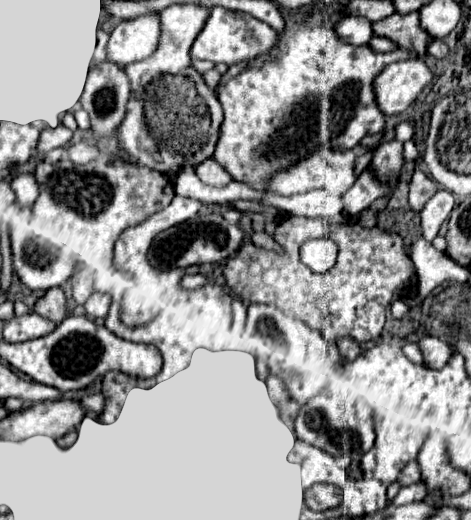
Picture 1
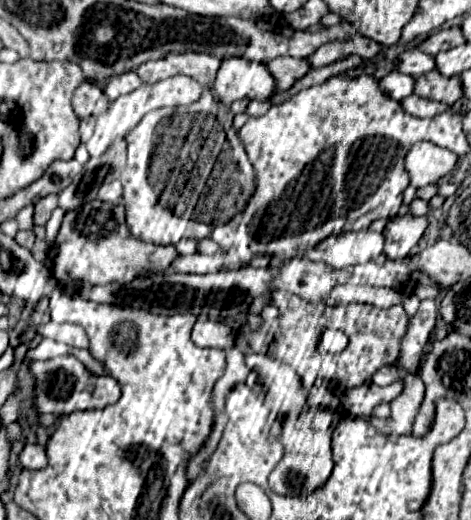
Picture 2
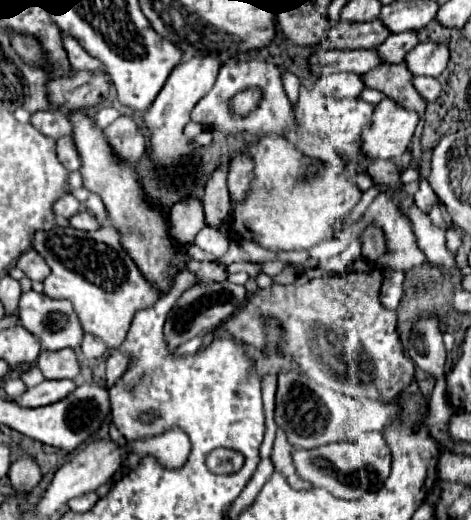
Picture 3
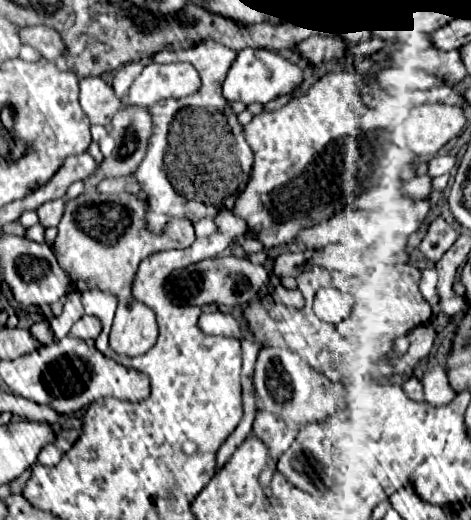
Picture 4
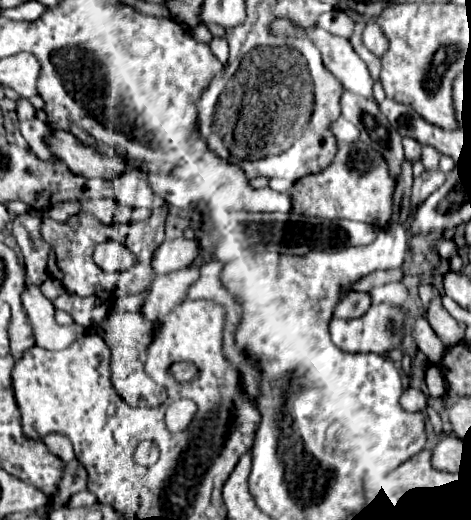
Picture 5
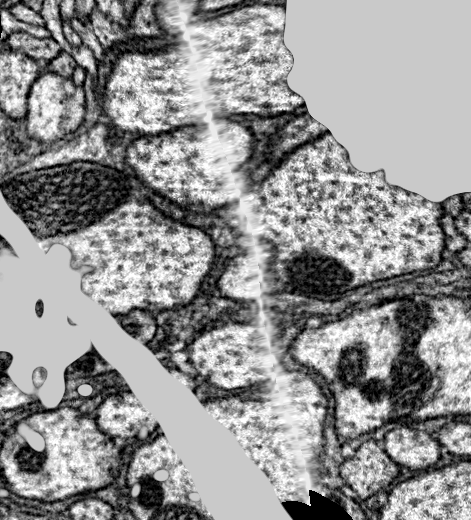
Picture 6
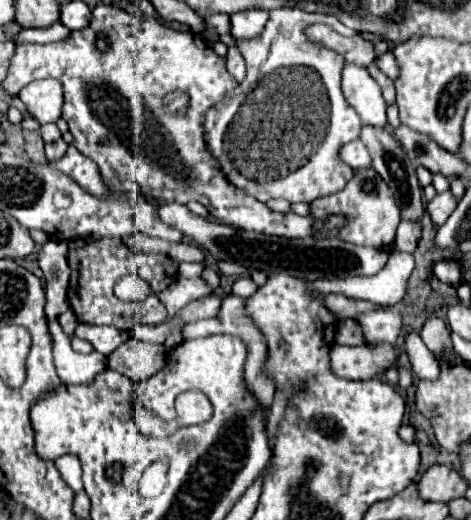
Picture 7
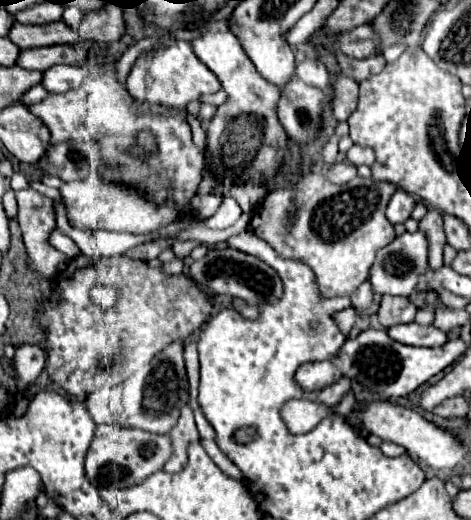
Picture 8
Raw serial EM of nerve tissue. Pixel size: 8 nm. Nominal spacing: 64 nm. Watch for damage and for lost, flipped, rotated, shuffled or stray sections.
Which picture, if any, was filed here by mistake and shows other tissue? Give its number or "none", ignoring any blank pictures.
6

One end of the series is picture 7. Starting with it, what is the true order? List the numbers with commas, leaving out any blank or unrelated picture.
7, 5, 2, 4, 1, 8, 3

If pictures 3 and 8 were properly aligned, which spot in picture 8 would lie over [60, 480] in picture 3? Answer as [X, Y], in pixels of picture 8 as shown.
[413, 423]

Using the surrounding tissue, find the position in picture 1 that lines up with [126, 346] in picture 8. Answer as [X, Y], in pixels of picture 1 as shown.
[305, 307]

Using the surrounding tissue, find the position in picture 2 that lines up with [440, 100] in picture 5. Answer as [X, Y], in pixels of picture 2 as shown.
[20, 157]

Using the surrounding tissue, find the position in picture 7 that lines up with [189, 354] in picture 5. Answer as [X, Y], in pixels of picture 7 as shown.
[201, 388]

